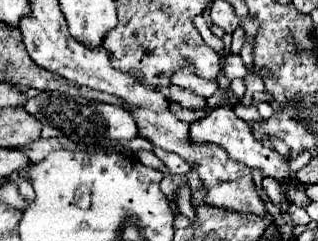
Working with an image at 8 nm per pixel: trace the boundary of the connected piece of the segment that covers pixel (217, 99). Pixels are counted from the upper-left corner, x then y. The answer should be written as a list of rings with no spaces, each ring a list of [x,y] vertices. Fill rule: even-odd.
[[[217,90],[217,92],[206,99],[206,105],[210,108],[215,108],[218,106],[237,106],[241,104],[241,98],[237,94],[233,94],[233,90]]]

